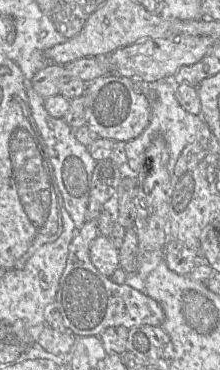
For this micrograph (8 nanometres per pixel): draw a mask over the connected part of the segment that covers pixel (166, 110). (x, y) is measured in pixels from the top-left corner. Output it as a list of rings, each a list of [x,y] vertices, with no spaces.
[[[158,80],[152,84],[155,91],[155,100],[151,101],[151,118],[147,128],[136,138],[125,143],[125,152],[129,168],[138,173],[142,167],[145,150],[156,136],[162,136],[167,143],[169,151],[168,171],[170,177],[183,149],[191,143],[200,130],[203,119],[200,115],[190,114],[182,108],[175,96],[176,85],[171,80]]]

